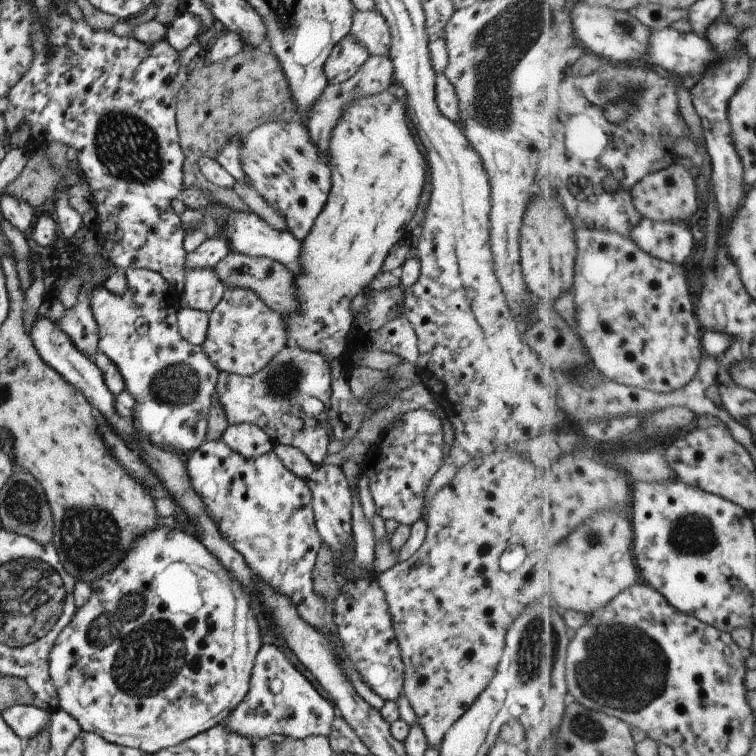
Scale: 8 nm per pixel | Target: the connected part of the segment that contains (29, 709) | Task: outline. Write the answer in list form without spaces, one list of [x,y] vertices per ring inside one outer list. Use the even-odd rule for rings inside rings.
[[[15,705],[4,710],[1,716],[19,738],[28,740],[48,729],[51,712],[33,705]]]

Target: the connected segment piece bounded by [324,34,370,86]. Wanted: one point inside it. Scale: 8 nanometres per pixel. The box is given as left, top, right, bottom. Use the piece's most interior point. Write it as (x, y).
(346, 58)

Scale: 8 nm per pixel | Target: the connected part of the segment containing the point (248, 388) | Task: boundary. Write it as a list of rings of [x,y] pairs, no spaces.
[[[292,344],[280,350],[257,374],[244,377],[235,373],[219,372],[215,394],[219,406],[224,410],[227,424],[247,423],[258,426],[271,439],[272,444],[296,446],[312,465],[322,465],[328,456],[328,445],[333,439],[327,414],[332,394],[329,363],[323,355]]]

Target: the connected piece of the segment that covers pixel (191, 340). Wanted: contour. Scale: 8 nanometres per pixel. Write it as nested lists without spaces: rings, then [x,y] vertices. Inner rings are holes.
[[[180,306],[177,310],[177,328],[180,337],[189,344],[202,346],[209,328],[209,314],[205,311]]]

